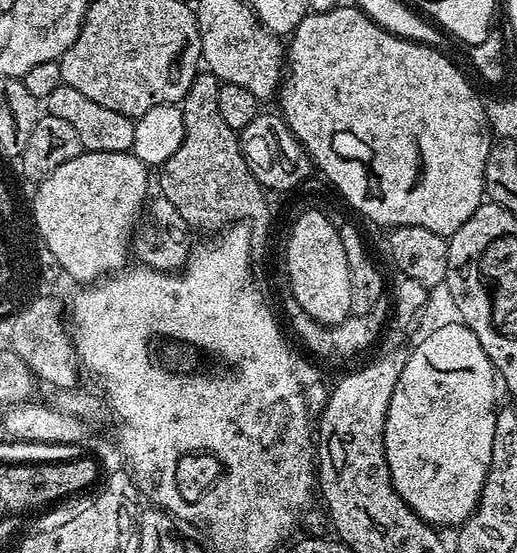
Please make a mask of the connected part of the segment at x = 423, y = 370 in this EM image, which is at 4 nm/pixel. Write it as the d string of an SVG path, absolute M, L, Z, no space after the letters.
M446 323L438 324L437 330L433 333L426 333L421 337L422 341L414 347L413 350L408 350L405 366L403 371L399 375L399 379L395 383L395 391L391 395L391 403L389 404L389 410L387 411L387 423L385 424L385 454L387 455L387 467L389 468L389 474L393 480L393 486L395 491L403 498L403 500L409 504L413 510L415 510L418 515L425 521L428 521L430 525L434 527L442 527L441 525L453 525L453 527L460 526L462 522L466 521L469 516L473 514L473 510L477 506L477 501L480 499L481 492L483 491L484 481L487 479L488 465L491 463L491 449L492 449L492 440L495 434L495 423L497 412L499 410L499 397L495 393L495 387L493 386L493 379L495 376L495 370L493 364L487 359L487 355L483 351L483 347L479 347L479 339L471 332L469 328L460 323Z

